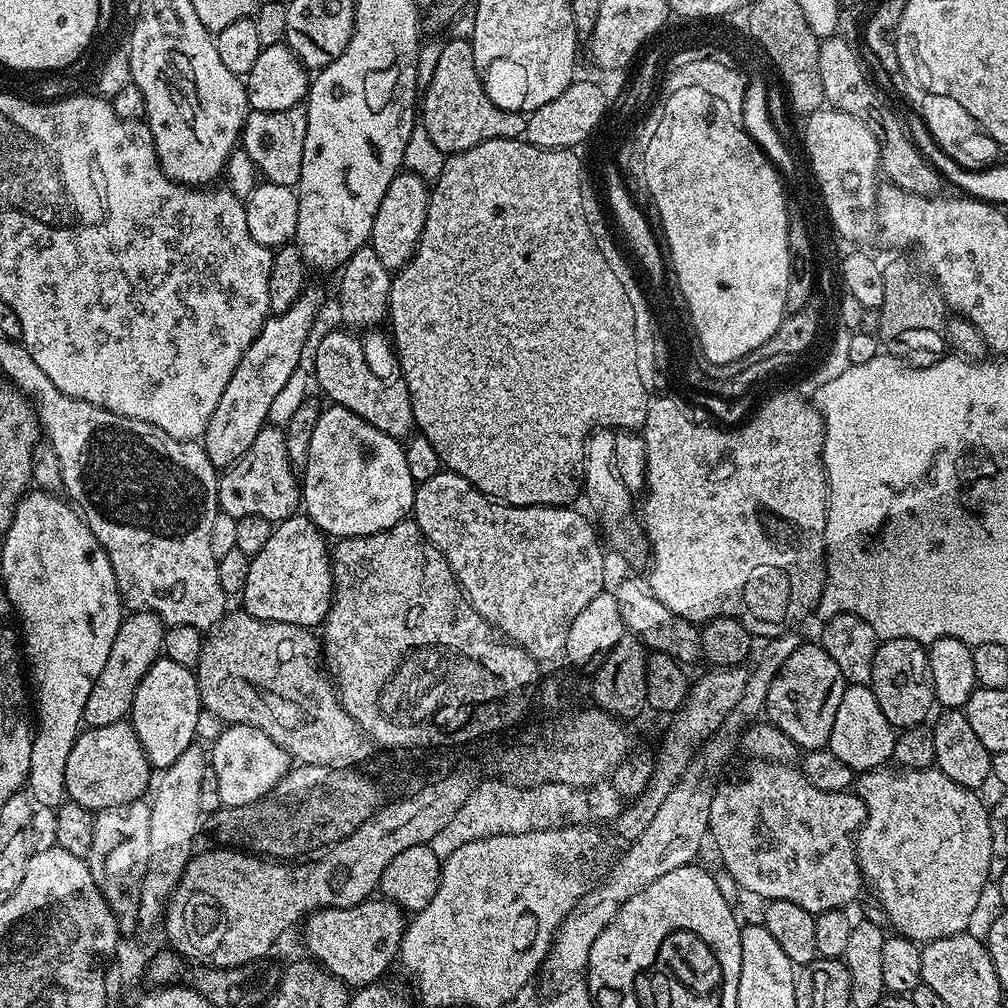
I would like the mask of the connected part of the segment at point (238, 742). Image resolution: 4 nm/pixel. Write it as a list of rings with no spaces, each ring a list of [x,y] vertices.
[[[234,724],[223,730],[225,732],[217,738],[212,752],[210,748],[210,766],[218,778],[221,805],[244,808],[263,800],[275,790],[281,778],[288,773],[290,757],[285,748],[274,742],[274,738],[254,726]]]

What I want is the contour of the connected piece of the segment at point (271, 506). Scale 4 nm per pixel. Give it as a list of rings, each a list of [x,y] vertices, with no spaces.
[[[265,426],[250,450],[219,477],[216,503],[219,511],[230,514],[236,521],[257,516],[279,522],[297,515],[302,504],[302,484],[288,457],[286,435],[279,427]]]

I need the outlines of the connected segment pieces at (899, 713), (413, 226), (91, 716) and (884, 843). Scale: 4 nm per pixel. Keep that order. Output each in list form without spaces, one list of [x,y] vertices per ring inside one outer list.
[[[914,638],[881,639],[876,645],[874,670],[870,685],[882,714],[893,728],[903,730],[927,721],[928,707],[933,707],[932,675],[928,665],[928,648]]]
[[[401,170],[386,186],[386,194],[378,205],[378,214],[374,214],[372,239],[370,245],[379,261],[389,270],[399,270],[412,259],[420,241],[420,235],[428,213],[429,185],[420,176]]]
[[[132,612],[121,619],[114,646],[110,646],[110,658],[106,658],[106,666],[102,666],[102,674],[98,674],[94,690],[90,690],[90,698],[86,698],[83,723],[87,727],[110,726],[131,713],[134,694],[149,664],[161,659],[165,631],[164,621],[147,612]]]
[[[881,766],[873,771],[857,775],[855,795],[864,801],[865,818],[860,825],[859,832],[854,839],[856,842],[856,861],[860,864],[860,874],[864,877],[867,887],[876,888],[876,896],[880,899],[880,904],[884,907],[884,912],[888,915],[888,920],[893,924],[895,931],[901,936],[907,936],[909,940],[917,942],[927,942],[946,938],[947,936],[959,936],[969,931],[968,923],[972,920],[972,915],[976,912],[976,907],[980,904],[980,895],[984,892],[984,887],[990,884],[988,871],[990,870],[990,858],[992,857],[992,839],[990,838],[990,818],[989,809],[984,808],[984,804],[979,800],[977,793],[971,788],[958,786],[946,774],[942,774],[939,768],[901,768],[899,766]]]

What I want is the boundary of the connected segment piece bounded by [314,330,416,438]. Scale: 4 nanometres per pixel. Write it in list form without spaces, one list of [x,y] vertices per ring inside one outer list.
[[[343,331],[328,332],[321,338],[320,345],[316,348],[315,387],[320,387],[332,399],[329,401],[333,405],[350,409],[354,414],[358,414],[358,418],[370,422],[370,426],[382,430],[387,436],[407,437],[413,431],[416,422],[412,413],[412,396],[408,393],[408,388],[403,384],[392,387],[383,384],[372,373],[359,338],[351,336],[351,331]]]

